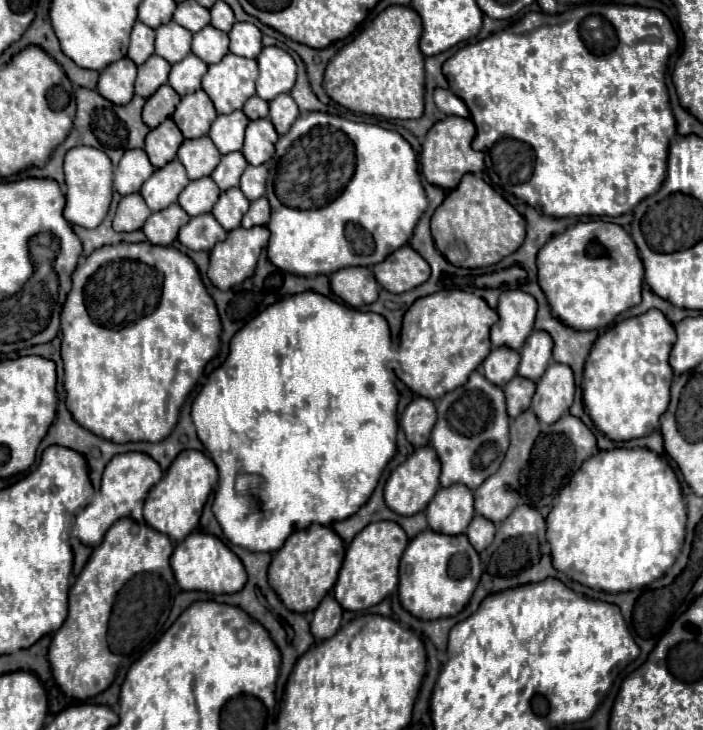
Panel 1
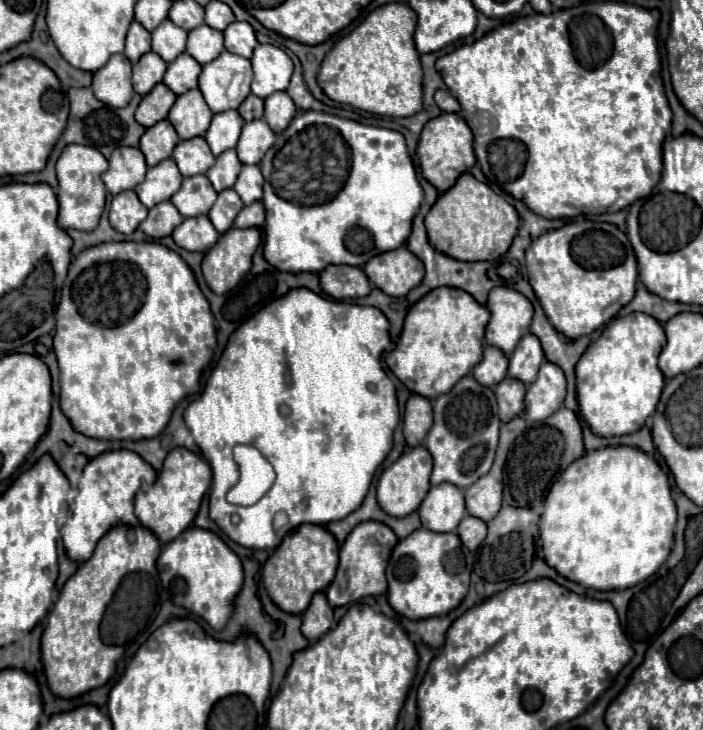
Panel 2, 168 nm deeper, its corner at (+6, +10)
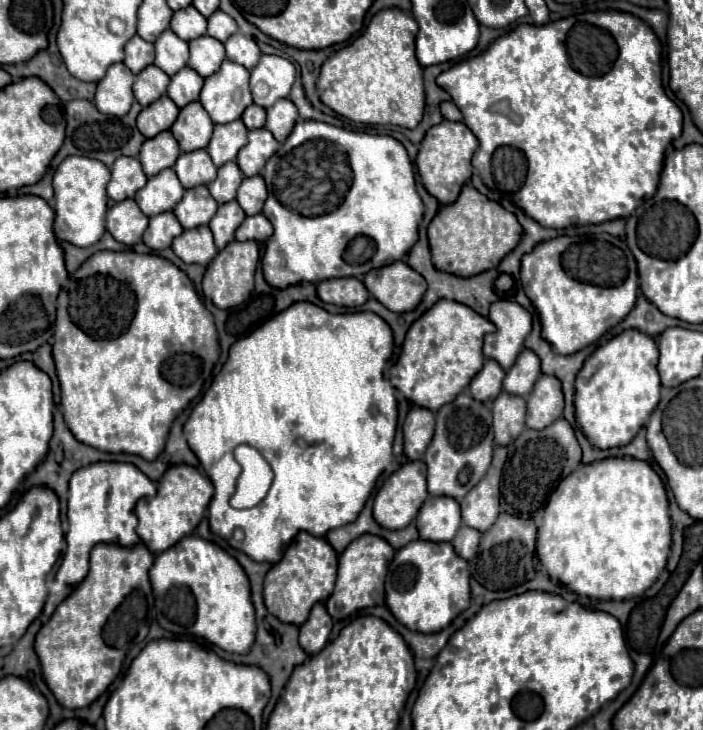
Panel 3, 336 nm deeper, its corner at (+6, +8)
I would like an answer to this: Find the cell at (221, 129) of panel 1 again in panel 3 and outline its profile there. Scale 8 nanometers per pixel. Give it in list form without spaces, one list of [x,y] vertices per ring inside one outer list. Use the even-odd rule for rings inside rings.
[[[241,120],[227,122],[225,126],[215,126],[213,138],[207,146],[207,152],[215,166],[235,160],[241,146],[247,142],[247,128]]]

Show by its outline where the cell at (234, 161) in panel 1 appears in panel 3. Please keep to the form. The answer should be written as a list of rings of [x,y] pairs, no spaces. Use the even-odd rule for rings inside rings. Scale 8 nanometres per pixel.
[[[227,162],[225,166],[217,168],[217,178],[213,182],[209,182],[207,188],[209,188],[211,196],[219,204],[223,204],[223,202],[229,202],[235,198],[241,180],[243,180],[243,174],[241,174],[237,162]]]

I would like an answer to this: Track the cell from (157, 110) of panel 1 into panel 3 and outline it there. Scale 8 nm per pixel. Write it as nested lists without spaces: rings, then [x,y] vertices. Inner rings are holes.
[[[161,96],[157,102],[145,106],[137,116],[137,128],[145,138],[153,138],[163,130],[169,130],[179,114],[177,104],[169,96]]]

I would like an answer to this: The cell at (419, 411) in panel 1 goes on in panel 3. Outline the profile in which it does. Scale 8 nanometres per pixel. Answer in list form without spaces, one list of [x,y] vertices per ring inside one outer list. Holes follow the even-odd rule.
[[[415,406],[409,410],[405,424],[403,424],[403,438],[405,438],[405,454],[409,460],[421,460],[425,448],[431,442],[435,430],[435,416],[431,410]]]

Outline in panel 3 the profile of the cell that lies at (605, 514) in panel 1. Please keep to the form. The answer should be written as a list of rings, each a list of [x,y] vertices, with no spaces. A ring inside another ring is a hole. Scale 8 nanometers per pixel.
[[[605,458],[605,460],[597,460],[593,464],[581,464],[573,474],[569,474],[569,478],[563,478],[561,486],[557,486],[557,490],[551,494],[549,504],[543,510],[543,524],[537,534],[537,556],[543,564],[543,568],[547,570],[549,578],[563,582],[575,594],[591,596],[591,598],[599,598],[599,600],[627,600],[627,598],[641,596],[665,568],[669,548],[671,548],[671,516],[669,516],[669,502],[667,502],[665,486],[649,462],[635,460],[635,458]]]

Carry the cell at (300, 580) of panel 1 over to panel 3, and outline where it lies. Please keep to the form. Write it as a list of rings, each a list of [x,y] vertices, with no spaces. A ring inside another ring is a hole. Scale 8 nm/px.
[[[309,532],[297,534],[289,544],[283,558],[271,566],[265,576],[265,606],[281,622],[301,626],[315,602],[325,602],[335,586],[337,578],[337,552],[325,538],[313,536]]]

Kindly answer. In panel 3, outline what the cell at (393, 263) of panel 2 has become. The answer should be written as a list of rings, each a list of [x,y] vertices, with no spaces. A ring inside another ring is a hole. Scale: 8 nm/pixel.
[[[393,262],[365,274],[367,290],[389,310],[413,310],[427,290],[425,278],[405,262]]]

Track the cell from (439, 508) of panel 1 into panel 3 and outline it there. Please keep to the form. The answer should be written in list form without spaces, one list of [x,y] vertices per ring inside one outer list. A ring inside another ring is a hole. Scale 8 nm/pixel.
[[[429,496],[417,514],[419,538],[431,542],[449,542],[461,526],[459,502],[449,496]]]

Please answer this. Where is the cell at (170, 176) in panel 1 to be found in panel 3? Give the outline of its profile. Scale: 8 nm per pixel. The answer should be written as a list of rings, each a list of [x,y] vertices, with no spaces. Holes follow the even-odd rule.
[[[161,170],[147,180],[147,184],[135,194],[135,200],[145,216],[157,216],[161,212],[173,210],[175,204],[183,198],[185,188],[177,182],[177,174],[173,170]]]

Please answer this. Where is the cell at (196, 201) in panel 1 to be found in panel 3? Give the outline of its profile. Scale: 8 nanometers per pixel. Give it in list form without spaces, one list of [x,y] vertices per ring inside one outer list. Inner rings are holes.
[[[195,186],[193,190],[185,190],[185,196],[173,208],[173,212],[181,226],[189,230],[207,224],[217,212],[217,208],[219,204],[213,202],[213,196],[209,194],[207,186]]]

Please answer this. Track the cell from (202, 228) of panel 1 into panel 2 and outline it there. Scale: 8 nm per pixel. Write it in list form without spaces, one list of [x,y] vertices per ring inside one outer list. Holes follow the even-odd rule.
[[[195,216],[193,220],[185,218],[181,226],[173,230],[173,240],[187,252],[207,252],[217,242],[219,232],[213,228],[207,216]]]

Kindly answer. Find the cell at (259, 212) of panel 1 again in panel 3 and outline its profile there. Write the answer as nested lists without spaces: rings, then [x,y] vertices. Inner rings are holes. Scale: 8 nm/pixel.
[[[255,214],[255,216],[247,216],[245,222],[241,222],[241,226],[235,232],[235,238],[237,240],[265,242],[271,234],[273,234],[271,222],[263,214]]]

